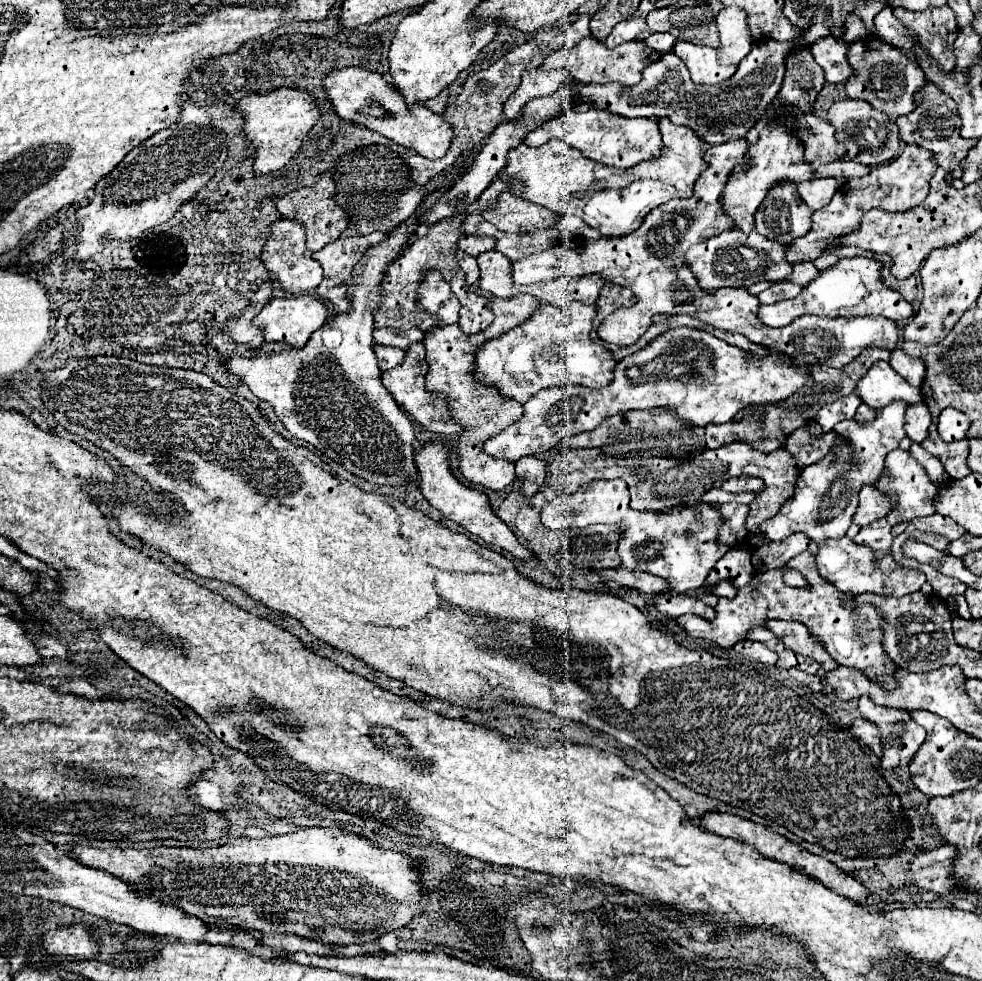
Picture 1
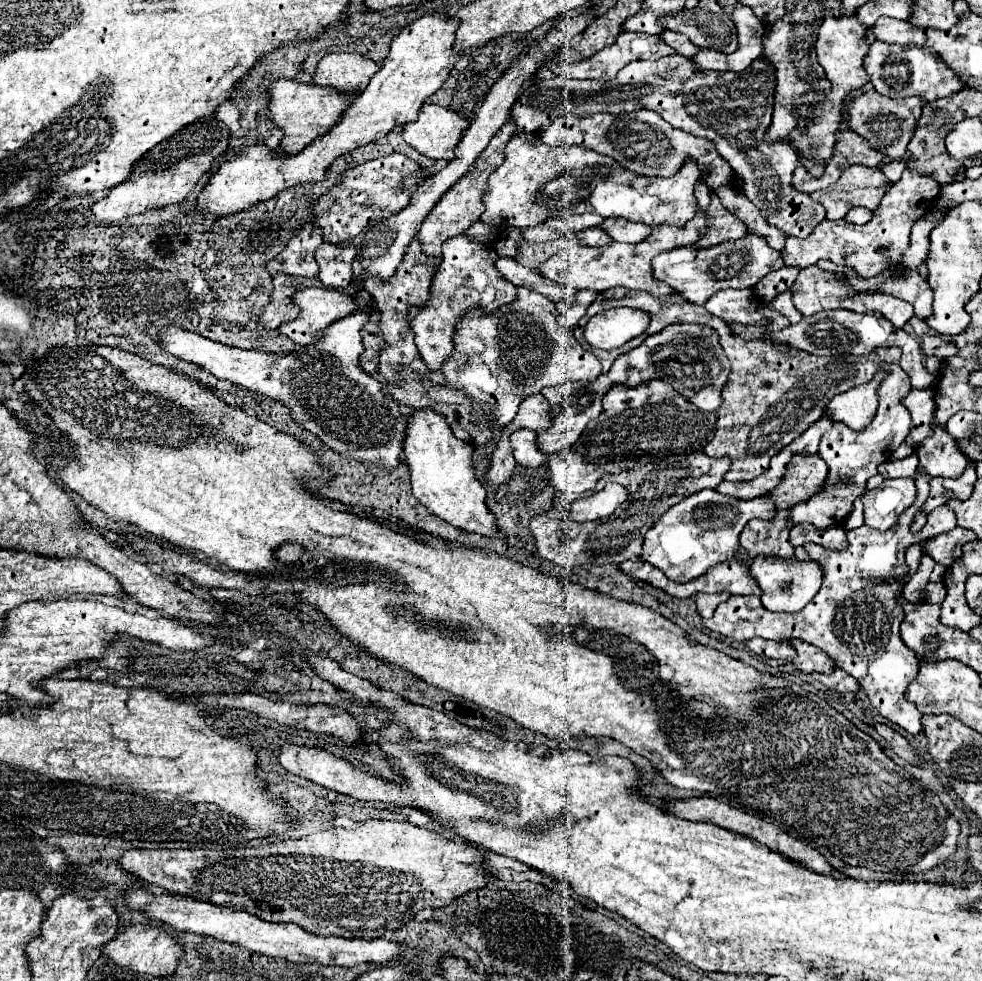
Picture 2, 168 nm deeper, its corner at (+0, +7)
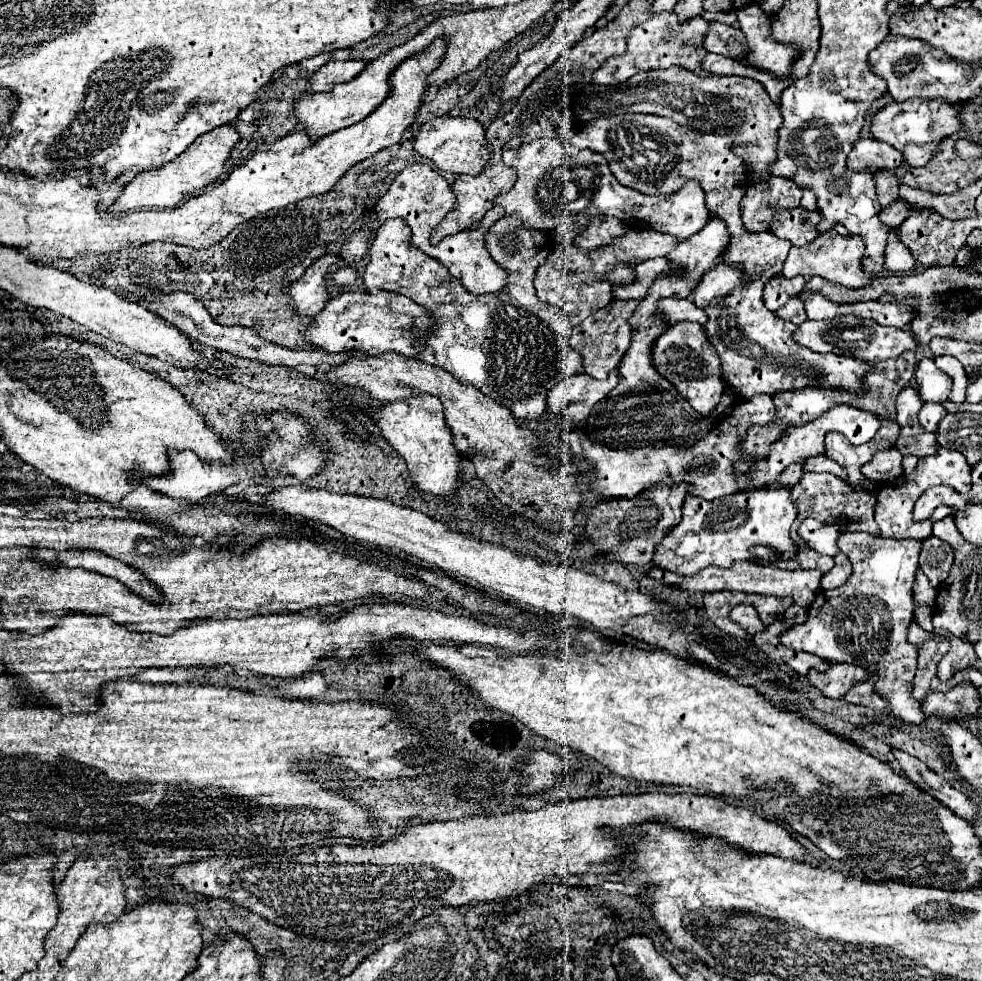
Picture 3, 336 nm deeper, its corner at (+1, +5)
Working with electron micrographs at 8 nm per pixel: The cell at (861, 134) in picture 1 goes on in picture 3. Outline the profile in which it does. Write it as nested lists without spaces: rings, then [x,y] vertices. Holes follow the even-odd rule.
[[[907,99],[901,103],[893,101],[891,105],[881,109],[873,117],[871,133],[875,139],[885,141],[885,143],[893,145],[897,151],[901,151],[905,161],[911,167],[923,167],[937,153],[935,149],[939,147],[939,143],[945,137],[963,129],[963,121],[959,117],[959,111],[961,111],[961,103],[947,103],[945,99],[933,99],[933,101],[929,101],[929,99]]]

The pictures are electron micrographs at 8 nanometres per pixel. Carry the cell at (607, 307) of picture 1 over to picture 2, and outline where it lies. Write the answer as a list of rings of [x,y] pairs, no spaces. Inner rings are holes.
[[[612,287],[598,293],[596,301],[588,307],[586,315],[578,321],[574,329],[574,337],[586,351],[590,351],[602,363],[602,371],[606,373],[612,367],[614,359],[638,347],[642,343],[642,337],[654,335],[664,327],[676,323],[710,325],[720,335],[720,345],[732,363],[728,383],[724,385],[724,391],[722,391],[724,403],[716,411],[715,436],[704,447],[705,453],[710,457],[728,456],[732,460],[732,469],[724,477],[726,481],[752,479],[766,471],[771,458],[792,439],[804,433],[808,425],[812,425],[824,413],[824,405],[828,405],[828,401],[832,401],[834,395],[840,395],[856,385],[864,385],[866,381],[872,379],[876,367],[882,361],[900,363],[900,355],[902,355],[900,349],[896,347],[888,347],[888,349],[880,347],[862,357],[816,357],[816,355],[798,351],[786,343],[776,343],[768,339],[744,339],[740,335],[734,335],[726,321],[720,321],[720,317],[712,317],[712,313],[708,313],[704,307],[692,305],[681,295],[668,300],[654,299],[650,293],[632,291],[626,287]],[[620,305],[648,311],[652,315],[652,323],[648,331],[628,341],[624,347],[618,347],[612,351],[600,351],[588,345],[584,339],[584,327],[590,321],[590,317],[604,309],[612,309]],[[766,453],[767,456],[764,456]]]

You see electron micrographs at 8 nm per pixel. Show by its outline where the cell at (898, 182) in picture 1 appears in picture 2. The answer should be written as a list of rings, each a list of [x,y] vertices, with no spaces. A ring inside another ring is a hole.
[[[906,169],[902,173],[902,179],[898,183],[888,185],[888,191],[884,193],[880,205],[874,209],[874,217],[866,225],[854,225],[848,223],[846,219],[824,219],[816,229],[804,237],[788,237],[784,245],[784,263],[786,265],[796,265],[800,269],[814,265],[818,259],[830,259],[838,265],[848,265],[856,269],[862,277],[874,277],[886,267],[892,267],[900,261],[900,255],[910,243],[910,229],[912,223],[918,221],[932,199],[938,195],[940,185],[932,181],[932,177],[924,177],[922,173],[912,173],[912,169]],[[886,247],[890,249],[890,255],[880,255],[878,249]]]

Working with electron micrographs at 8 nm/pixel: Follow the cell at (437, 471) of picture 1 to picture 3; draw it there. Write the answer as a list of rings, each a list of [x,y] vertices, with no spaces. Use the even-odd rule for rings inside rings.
[[[411,395],[411,399],[383,403],[373,411],[371,419],[377,423],[383,437],[405,457],[411,479],[421,491],[451,499],[457,491],[457,475],[461,471],[459,453],[453,447],[451,431],[443,417],[443,403],[431,395]]]

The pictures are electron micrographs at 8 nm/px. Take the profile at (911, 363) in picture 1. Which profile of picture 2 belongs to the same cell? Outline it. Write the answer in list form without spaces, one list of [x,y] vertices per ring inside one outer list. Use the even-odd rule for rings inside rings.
[[[890,365],[890,373],[878,389],[878,411],[876,417],[872,417],[872,423],[860,429],[860,433],[848,429],[848,425],[834,423],[834,427],[824,433],[818,451],[818,455],[828,463],[824,489],[820,489],[820,493],[814,493],[808,501],[790,509],[788,521],[792,521],[792,525],[812,523],[818,529],[828,529],[832,525],[844,523],[844,519],[854,511],[854,501],[864,495],[866,481],[878,473],[878,467],[890,459],[890,455],[898,449],[898,445],[906,439],[910,431],[910,413],[902,405],[902,399],[910,389],[912,385],[908,381],[908,373],[904,373],[900,365]]]

